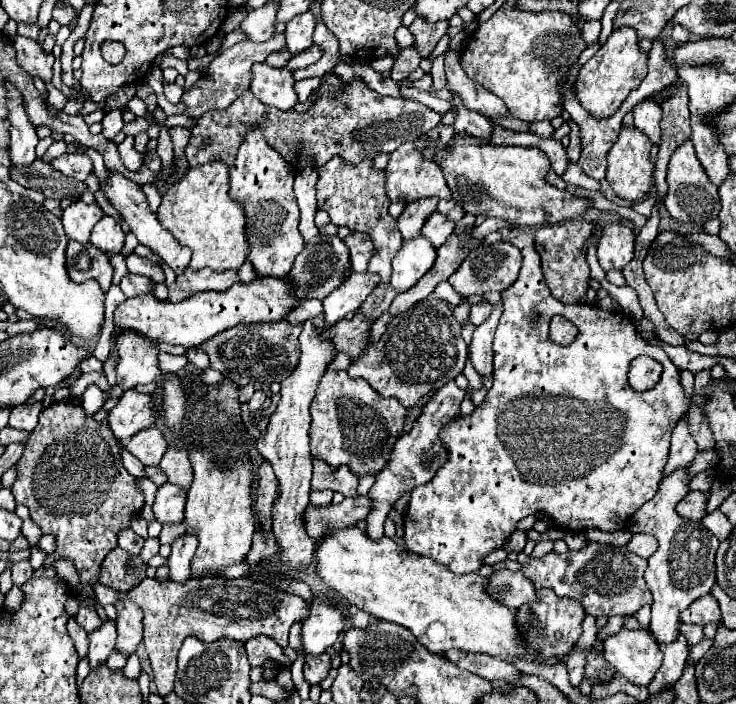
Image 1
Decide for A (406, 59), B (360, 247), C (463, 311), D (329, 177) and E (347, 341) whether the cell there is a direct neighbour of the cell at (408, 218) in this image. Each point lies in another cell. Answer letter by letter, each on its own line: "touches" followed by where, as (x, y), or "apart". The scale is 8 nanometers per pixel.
A: apart
B: apart
C: apart
D: touches (398, 230)
E: apart

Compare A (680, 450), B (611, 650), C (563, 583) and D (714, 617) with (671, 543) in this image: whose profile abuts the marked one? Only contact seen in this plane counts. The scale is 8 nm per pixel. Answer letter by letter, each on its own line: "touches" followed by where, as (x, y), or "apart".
A: touches (674, 471)
B: touches (653, 636)
C: touches (645, 582)
D: touches (691, 603)

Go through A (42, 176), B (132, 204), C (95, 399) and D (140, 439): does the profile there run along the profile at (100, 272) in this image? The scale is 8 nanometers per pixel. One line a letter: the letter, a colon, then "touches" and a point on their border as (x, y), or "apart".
A: apart
B: apart
C: apart
D: apart

